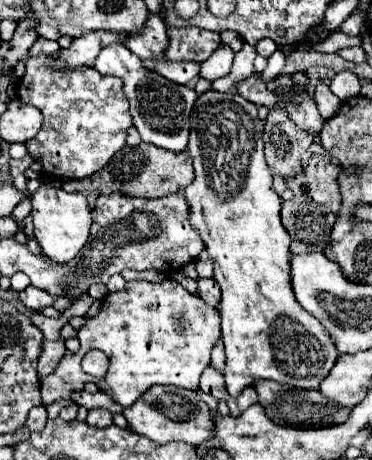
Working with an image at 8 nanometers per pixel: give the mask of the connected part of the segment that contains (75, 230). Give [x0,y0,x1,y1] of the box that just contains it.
[32,185,92,263]

